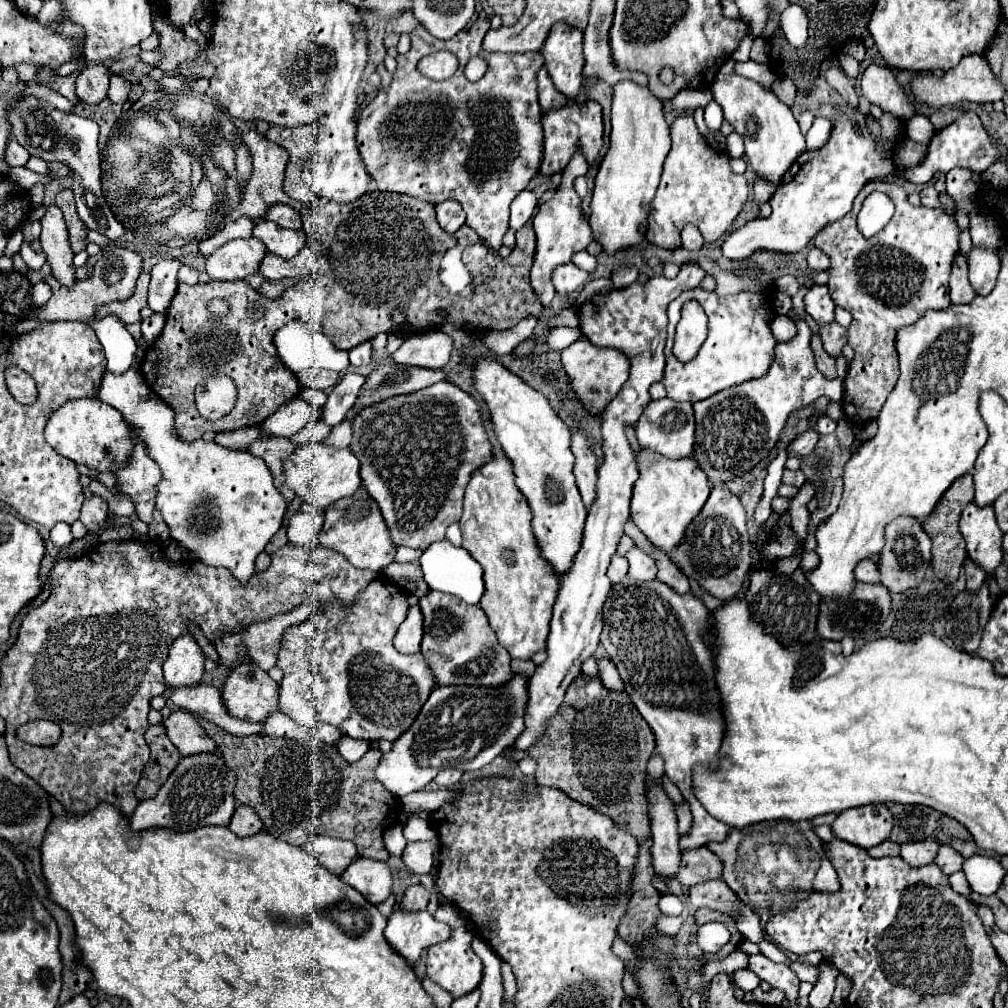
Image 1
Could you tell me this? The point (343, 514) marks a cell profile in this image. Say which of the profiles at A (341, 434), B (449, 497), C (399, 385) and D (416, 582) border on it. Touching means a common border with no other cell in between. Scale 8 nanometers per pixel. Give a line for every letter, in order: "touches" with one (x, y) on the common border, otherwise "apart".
A: apart
B: touches (381, 513)
C: apart
D: touches (386, 565)

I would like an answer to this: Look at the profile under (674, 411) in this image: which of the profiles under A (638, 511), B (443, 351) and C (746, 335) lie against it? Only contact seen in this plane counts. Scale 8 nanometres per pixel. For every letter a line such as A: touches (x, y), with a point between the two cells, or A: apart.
A: touches (665, 455)
B: apart
C: touches (679, 401)

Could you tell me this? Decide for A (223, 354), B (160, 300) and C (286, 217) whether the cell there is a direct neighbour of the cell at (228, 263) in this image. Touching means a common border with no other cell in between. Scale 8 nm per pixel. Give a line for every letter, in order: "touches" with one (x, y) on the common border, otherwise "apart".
A: touches (228, 280)
B: apart
C: apart

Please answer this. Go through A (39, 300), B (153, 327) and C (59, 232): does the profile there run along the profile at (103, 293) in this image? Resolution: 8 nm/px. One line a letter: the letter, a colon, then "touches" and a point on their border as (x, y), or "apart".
A: touches (49, 298)
B: apart
C: touches (61, 282)

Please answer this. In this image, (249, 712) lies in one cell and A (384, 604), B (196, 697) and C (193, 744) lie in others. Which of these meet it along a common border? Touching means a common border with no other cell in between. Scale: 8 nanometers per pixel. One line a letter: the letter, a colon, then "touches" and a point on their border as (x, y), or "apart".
A: touches (279, 697)
B: touches (233, 714)
C: apart

